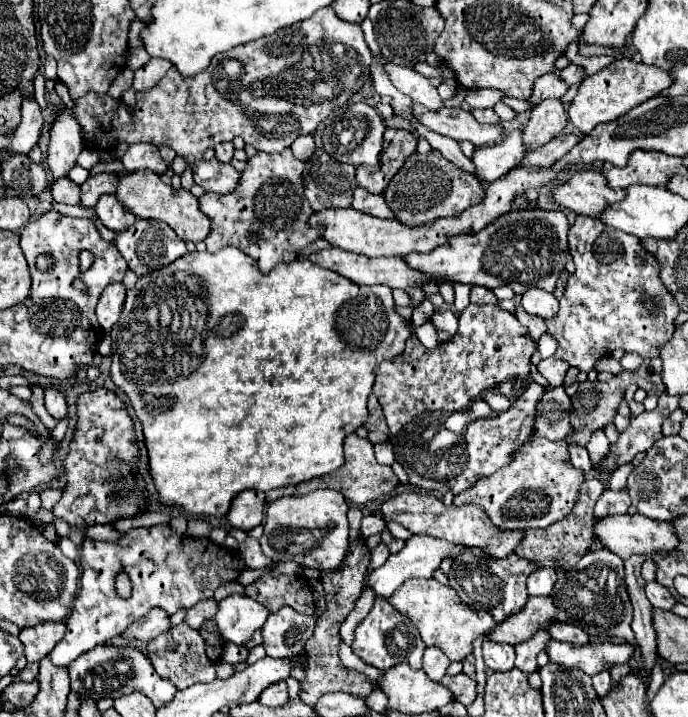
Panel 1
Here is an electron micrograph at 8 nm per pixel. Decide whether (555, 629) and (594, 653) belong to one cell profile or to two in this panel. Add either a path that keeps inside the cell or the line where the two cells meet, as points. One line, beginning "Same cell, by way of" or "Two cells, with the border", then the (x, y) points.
Two cells, with the border (551, 639), (559, 640), (565, 643), (572, 643), (573, 645), (584, 645), (589, 642)

